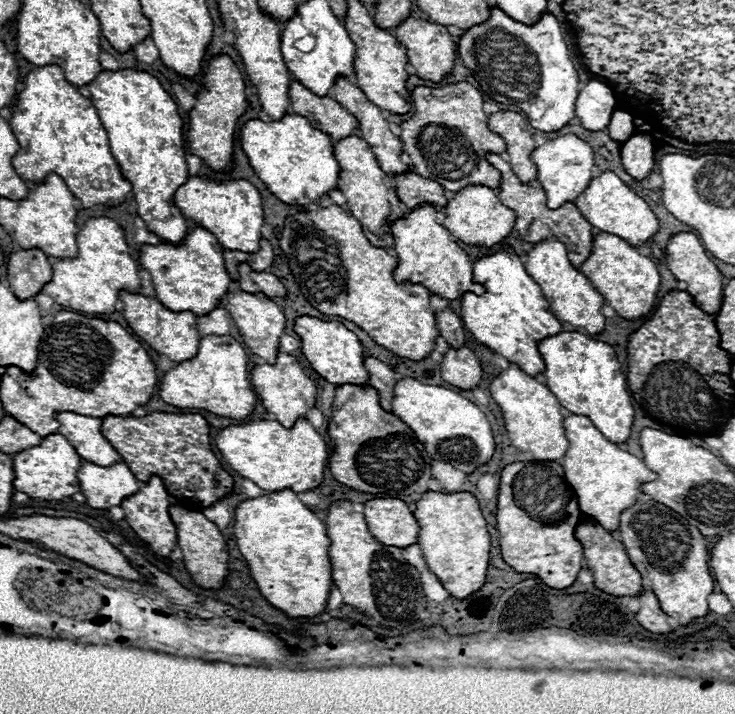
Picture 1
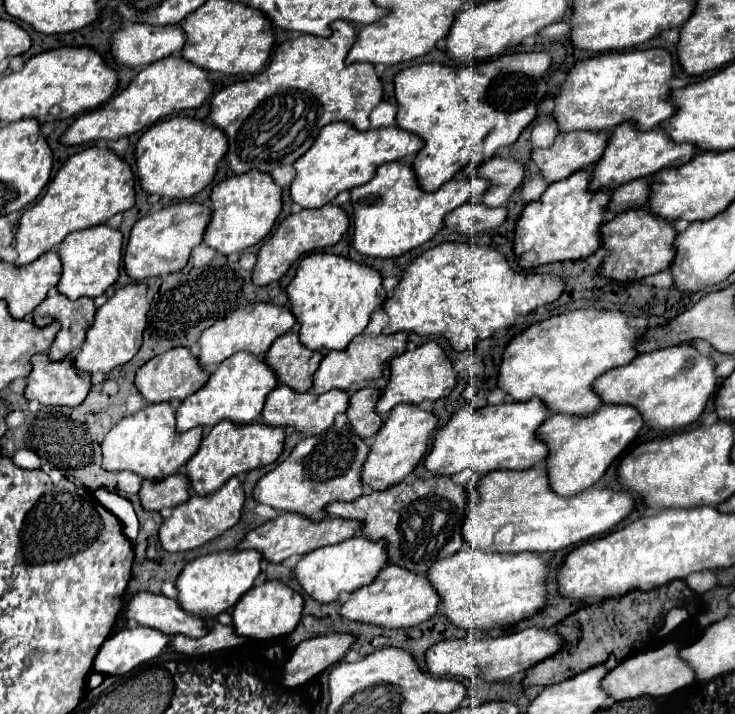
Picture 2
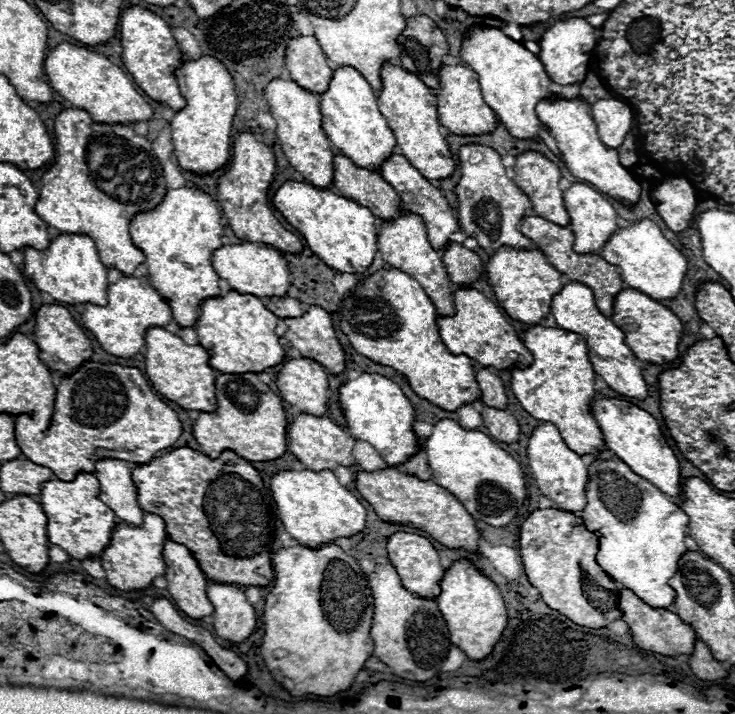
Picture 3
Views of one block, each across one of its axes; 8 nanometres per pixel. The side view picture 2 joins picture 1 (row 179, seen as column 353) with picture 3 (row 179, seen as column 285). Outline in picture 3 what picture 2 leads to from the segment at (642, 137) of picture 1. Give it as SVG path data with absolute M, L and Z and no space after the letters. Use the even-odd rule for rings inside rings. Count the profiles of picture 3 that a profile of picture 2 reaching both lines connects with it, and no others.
M668 178L650 194L658 214L672 232L684 232L694 222L696 190L684 178Z

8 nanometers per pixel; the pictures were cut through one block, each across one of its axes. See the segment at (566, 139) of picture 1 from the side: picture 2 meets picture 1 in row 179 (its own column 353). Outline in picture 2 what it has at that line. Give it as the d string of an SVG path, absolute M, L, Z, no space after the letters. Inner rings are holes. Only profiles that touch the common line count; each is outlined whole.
M354 536L350 540L344 540L334 546L318 548L310 554L306 554L294 568L296 580L302 588L302 592L310 594L318 602L334 602L340 596L352 594L358 588L370 584L374 578L378 578L378 572L386 568L388 564L388 552L386 552L386 540L370 540L366 536Z

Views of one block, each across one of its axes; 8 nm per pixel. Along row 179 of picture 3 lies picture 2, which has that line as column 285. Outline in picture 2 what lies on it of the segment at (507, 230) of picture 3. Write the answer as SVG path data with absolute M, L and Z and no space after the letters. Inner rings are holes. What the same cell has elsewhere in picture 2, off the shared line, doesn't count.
M332 426L322 434L310 434L296 444L282 464L260 478L254 488L254 498L272 508L300 512L312 520L322 520L330 502L350 502L364 494L362 466L368 454L370 446L366 440L348 426Z

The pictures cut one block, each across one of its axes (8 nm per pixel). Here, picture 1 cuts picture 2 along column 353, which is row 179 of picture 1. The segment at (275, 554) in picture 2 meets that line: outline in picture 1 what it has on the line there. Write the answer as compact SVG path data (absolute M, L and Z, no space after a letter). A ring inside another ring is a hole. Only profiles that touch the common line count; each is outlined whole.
M498 112L488 118L488 128L500 134L506 142L506 156L512 170L524 184L536 182L538 170L530 160L530 154L536 150L536 144L530 134L530 124L522 114L516 112Z

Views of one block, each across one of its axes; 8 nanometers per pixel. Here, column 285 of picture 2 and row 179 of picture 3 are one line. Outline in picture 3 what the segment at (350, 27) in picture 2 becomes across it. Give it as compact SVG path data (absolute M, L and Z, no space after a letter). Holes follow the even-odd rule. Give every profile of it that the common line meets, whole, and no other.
M62 110L54 122L54 142L56 156L42 176L36 214L48 226L54 226L60 232L84 232L92 236L92 240L96 240L96 248L100 248L102 264L116 266L116 270L130 276L138 264L146 260L128 234L130 222L136 214L154 210L168 192L162 164L152 152L150 140L138 136L130 126L124 124L96 124L84 110Z

